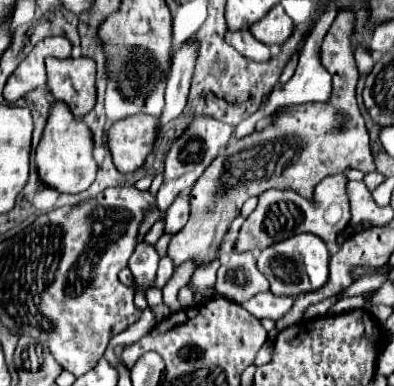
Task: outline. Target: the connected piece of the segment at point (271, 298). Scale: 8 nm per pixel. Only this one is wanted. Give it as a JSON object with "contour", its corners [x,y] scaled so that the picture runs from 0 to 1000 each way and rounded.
{"contour":[[[665,756],[614,788],[619,803],[629,803],[650,824],[690,824],[706,829],[736,803],[736,788],[746,788],[746,772],[736,767],[701,767],[690,756]]]}

